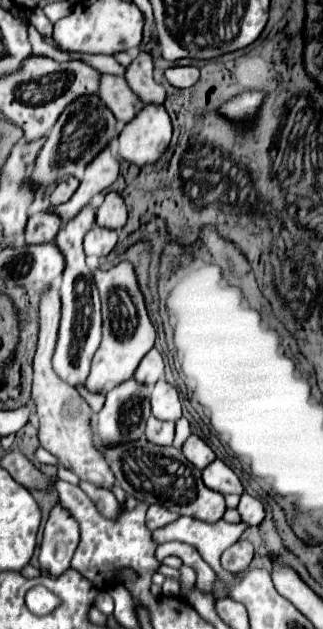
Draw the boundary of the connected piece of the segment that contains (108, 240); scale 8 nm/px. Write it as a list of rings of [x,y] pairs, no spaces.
[[[93,227],[85,235],[85,255],[87,257],[107,257],[117,243],[117,231]]]

